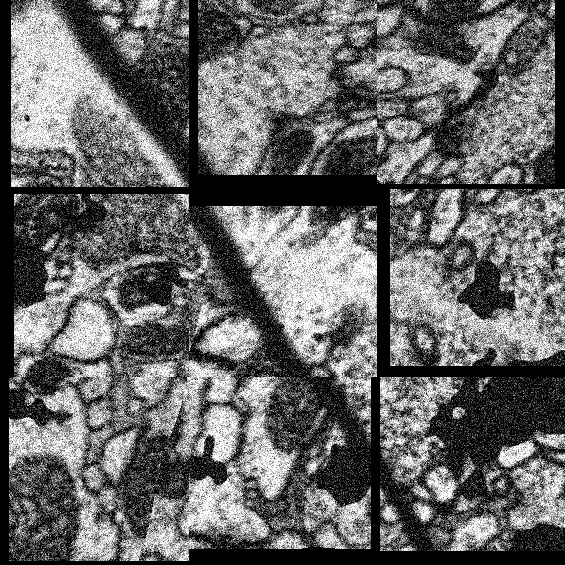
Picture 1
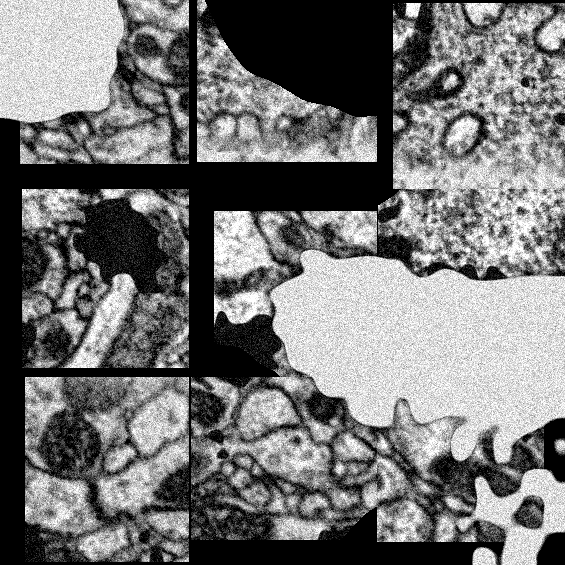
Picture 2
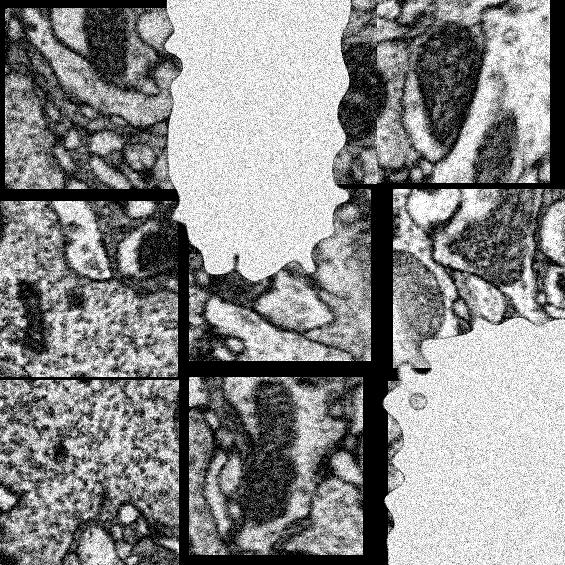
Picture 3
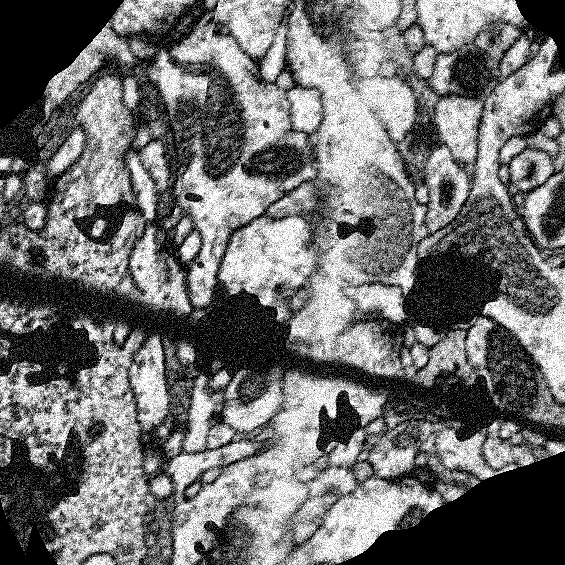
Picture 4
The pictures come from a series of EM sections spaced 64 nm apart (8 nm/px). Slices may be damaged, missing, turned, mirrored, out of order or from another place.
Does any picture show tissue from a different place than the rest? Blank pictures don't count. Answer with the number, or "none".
none

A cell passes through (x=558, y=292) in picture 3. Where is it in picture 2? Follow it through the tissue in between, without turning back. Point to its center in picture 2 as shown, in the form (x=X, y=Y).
(x=240, y=479)

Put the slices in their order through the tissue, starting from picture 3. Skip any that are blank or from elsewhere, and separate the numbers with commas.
3, 4, 1, 2

